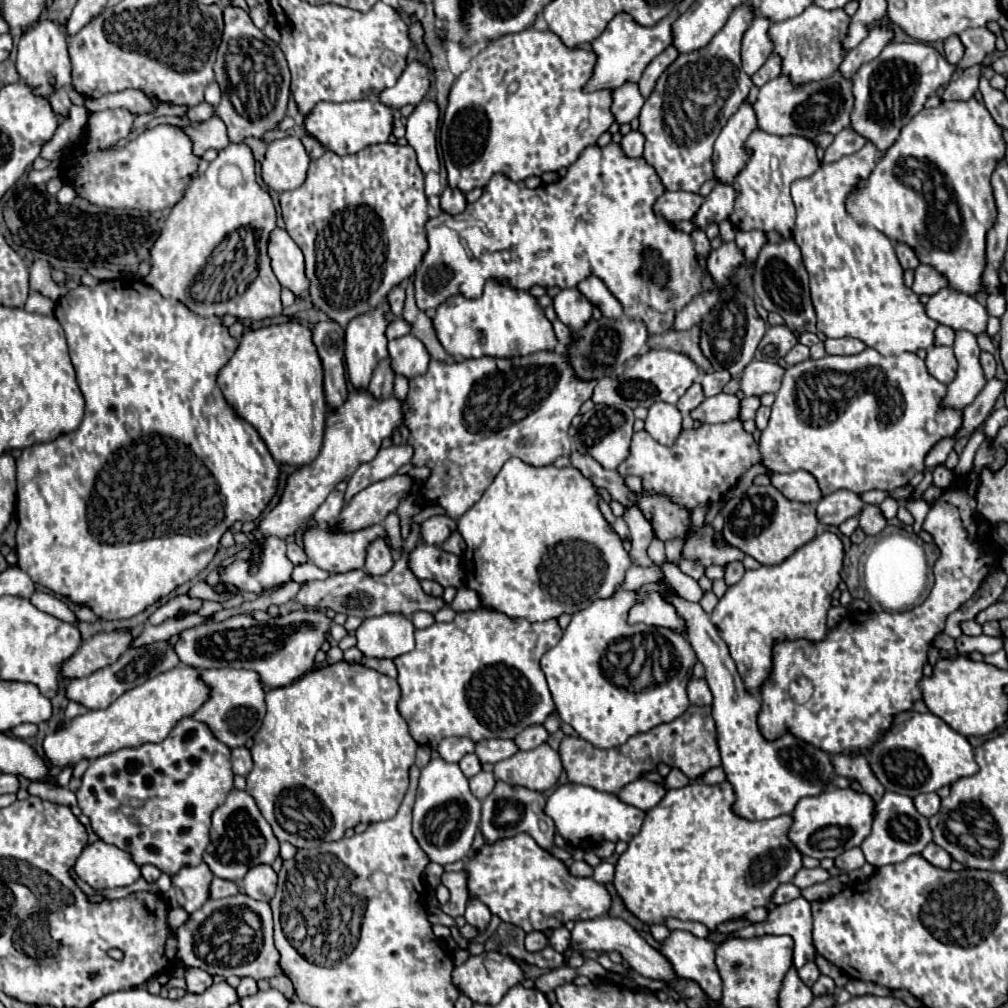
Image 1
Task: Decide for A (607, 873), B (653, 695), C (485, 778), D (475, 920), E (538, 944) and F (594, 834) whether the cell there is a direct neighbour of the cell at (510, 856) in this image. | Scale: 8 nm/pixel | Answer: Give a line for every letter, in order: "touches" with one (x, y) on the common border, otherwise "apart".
A: touches (597, 881)
B: apart
C: apart
D: touches (483, 903)
E: touches (536, 930)
F: apart

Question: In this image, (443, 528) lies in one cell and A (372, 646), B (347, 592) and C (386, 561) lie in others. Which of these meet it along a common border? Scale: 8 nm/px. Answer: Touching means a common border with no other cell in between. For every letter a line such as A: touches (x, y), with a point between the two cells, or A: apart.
A: apart
B: touches (421, 534)
C: apart

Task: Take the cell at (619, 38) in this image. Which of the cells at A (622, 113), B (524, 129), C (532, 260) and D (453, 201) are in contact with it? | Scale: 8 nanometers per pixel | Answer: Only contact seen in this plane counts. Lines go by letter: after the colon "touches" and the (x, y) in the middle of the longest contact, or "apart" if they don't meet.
A: touches (623, 84)
B: touches (591, 76)
C: apart
D: apart

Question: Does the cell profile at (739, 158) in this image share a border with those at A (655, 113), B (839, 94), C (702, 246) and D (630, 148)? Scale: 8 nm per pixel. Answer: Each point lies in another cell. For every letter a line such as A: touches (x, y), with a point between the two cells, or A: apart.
A: touches (717, 136)
B: touches (754, 114)
C: apart
D: apart

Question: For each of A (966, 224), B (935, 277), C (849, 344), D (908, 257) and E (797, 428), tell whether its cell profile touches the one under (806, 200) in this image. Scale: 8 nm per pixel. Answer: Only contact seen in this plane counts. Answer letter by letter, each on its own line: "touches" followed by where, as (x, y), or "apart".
A: touches (865, 224)
B: touches (913, 290)
C: touches (848, 336)
D: touches (898, 259)
E: touches (890, 353)

